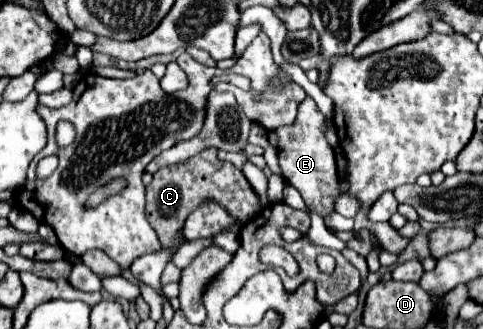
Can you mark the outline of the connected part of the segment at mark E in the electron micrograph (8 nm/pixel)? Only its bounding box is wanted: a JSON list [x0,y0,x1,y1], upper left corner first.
[276,97,338,217]

